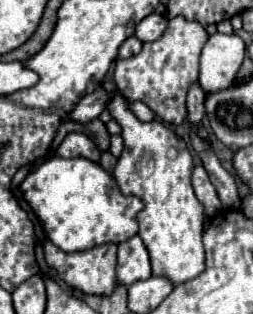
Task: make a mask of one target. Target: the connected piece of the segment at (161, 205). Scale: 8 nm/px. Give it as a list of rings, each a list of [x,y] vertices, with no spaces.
[[[117,93],[113,107],[109,107],[113,119],[123,127],[125,149],[113,169],[115,181],[123,195],[135,195],[143,201],[145,209],[137,215],[139,237],[151,257],[151,269],[157,277],[167,277],[173,285],[181,285],[205,271],[203,235],[203,205],[197,201],[191,187],[193,157],[187,143],[161,121],[139,121],[127,107],[125,97]]]

